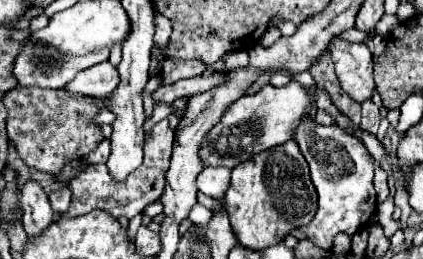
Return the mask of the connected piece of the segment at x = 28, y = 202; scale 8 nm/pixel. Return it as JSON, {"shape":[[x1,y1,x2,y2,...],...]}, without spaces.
{"shape":[[35,181,25,183,21,201,23,201,23,229,29,239,35,239,51,223,57,221,45,191]]}

